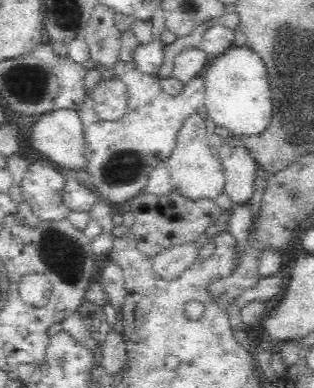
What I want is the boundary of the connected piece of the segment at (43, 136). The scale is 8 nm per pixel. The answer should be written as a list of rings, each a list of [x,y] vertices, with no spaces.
[[[58,110],[40,115],[40,119],[34,123],[32,147],[41,151],[52,161],[74,171],[87,171],[91,166],[92,146],[88,142],[86,124],[79,112],[72,110]]]

